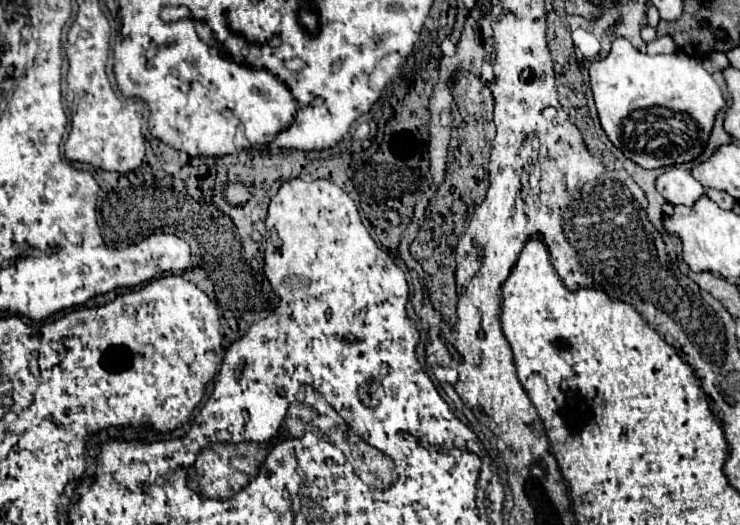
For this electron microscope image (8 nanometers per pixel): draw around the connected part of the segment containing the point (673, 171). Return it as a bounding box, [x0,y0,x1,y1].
[656,166,706,206]

